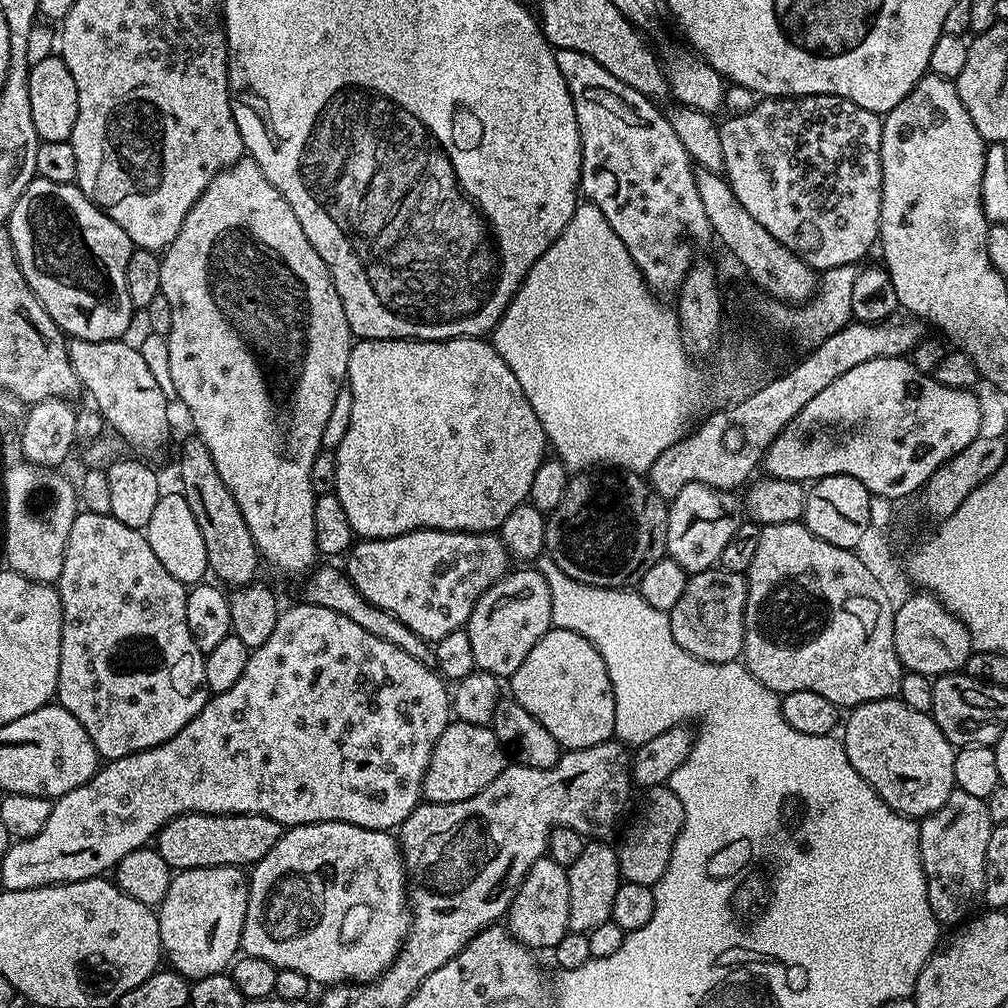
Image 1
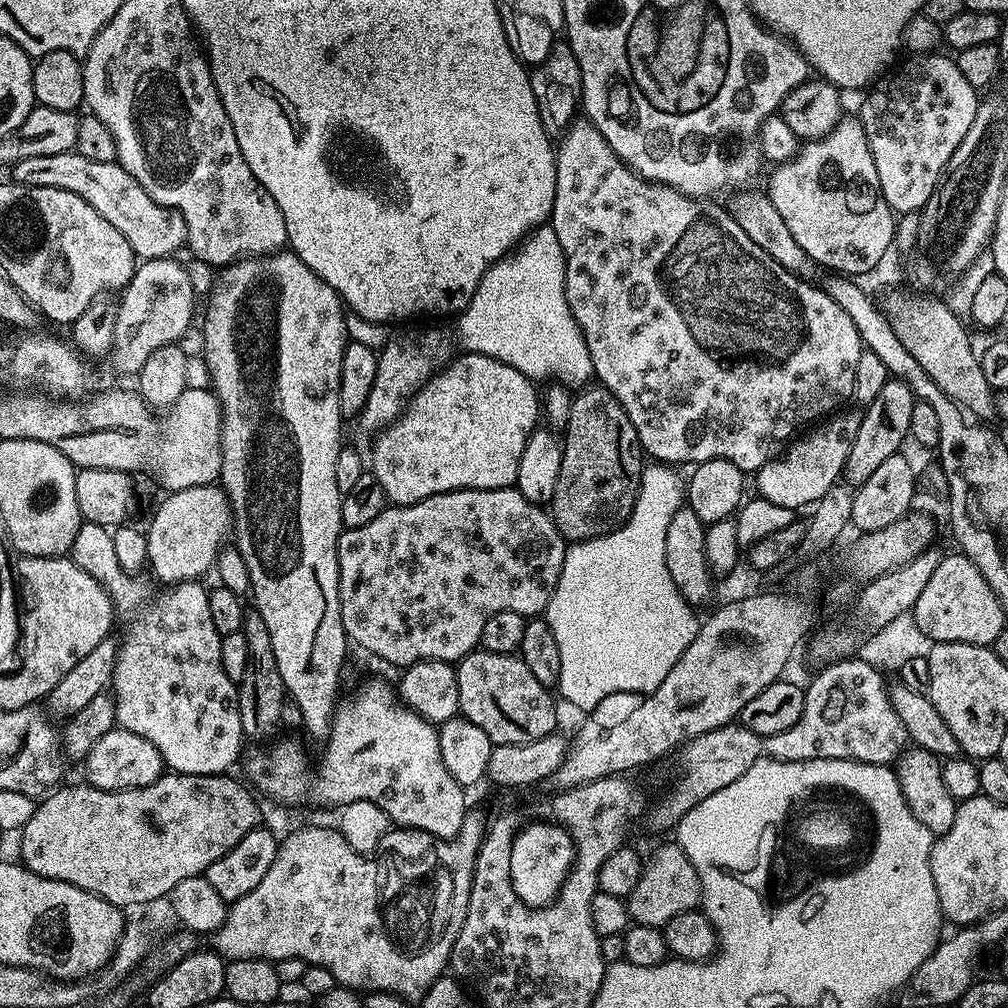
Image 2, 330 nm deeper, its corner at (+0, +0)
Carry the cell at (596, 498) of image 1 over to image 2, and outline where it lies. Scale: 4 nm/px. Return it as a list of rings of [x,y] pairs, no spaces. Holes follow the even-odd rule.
[[[584,386],[573,395],[572,405],[570,406],[570,418],[568,423],[562,428],[562,443],[564,453],[562,454],[562,470],[558,474],[558,486],[554,490],[554,498],[550,505],[550,515],[556,522],[556,528],[560,531],[561,536],[568,542],[579,542],[582,540],[593,540],[596,536],[605,536],[614,528],[620,527],[627,520],[632,512],[632,507],[636,504],[636,498],[640,495],[640,478],[644,475],[646,467],[646,453],[640,446],[640,439],[630,422],[630,418],[620,408],[619,402],[614,398],[614,394],[609,388],[603,386]]]

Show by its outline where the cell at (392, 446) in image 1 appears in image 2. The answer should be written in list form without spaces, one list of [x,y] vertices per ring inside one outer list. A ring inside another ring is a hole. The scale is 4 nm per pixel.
[[[476,352],[463,355],[457,355],[450,367],[435,380],[429,381],[426,388],[416,394],[412,407],[381,435],[385,436],[377,442],[376,449],[372,452],[372,460],[370,456],[370,471],[378,478],[378,482],[382,482],[382,490],[386,490],[388,499],[393,505],[417,504],[427,496],[437,496],[443,492],[459,492],[462,488],[510,488],[515,485],[518,462],[522,462],[522,450],[526,450],[526,442],[538,427],[536,419],[541,419],[542,416],[542,400],[538,392],[536,396],[537,385],[527,376],[523,376],[514,366],[506,366],[506,362],[498,362],[494,358],[480,356]]]

